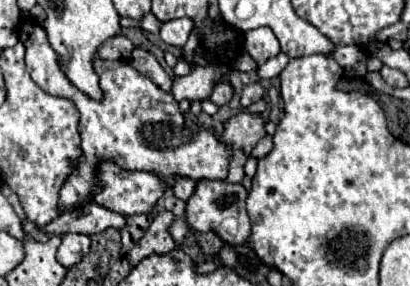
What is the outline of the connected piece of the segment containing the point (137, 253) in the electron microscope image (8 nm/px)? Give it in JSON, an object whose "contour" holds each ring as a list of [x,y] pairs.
{"contour":[[[159,212],[155,216],[155,220],[151,222],[145,236],[129,252],[129,264],[131,266],[137,266],[143,258],[147,258],[151,254],[167,254],[167,252],[171,252],[175,248],[175,242],[167,232],[173,218],[175,216],[169,214],[169,212]]]}

